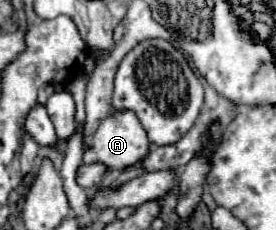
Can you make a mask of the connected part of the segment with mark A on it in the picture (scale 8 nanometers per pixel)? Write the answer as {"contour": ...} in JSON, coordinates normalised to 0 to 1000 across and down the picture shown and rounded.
{"contour":[[[424,483],[424,491],[402,491],[395,509],[380,509],[380,526],[366,526],[366,543],[337,596],[337,622],[308,648],[301,709],[315,709],[315,717],[373,709],[395,743],[453,743],[460,726],[525,691],[540,674],[540,639],[547,639],[547,622],[533,604],[525,561],[504,535],[504,517],[475,483]]]}

